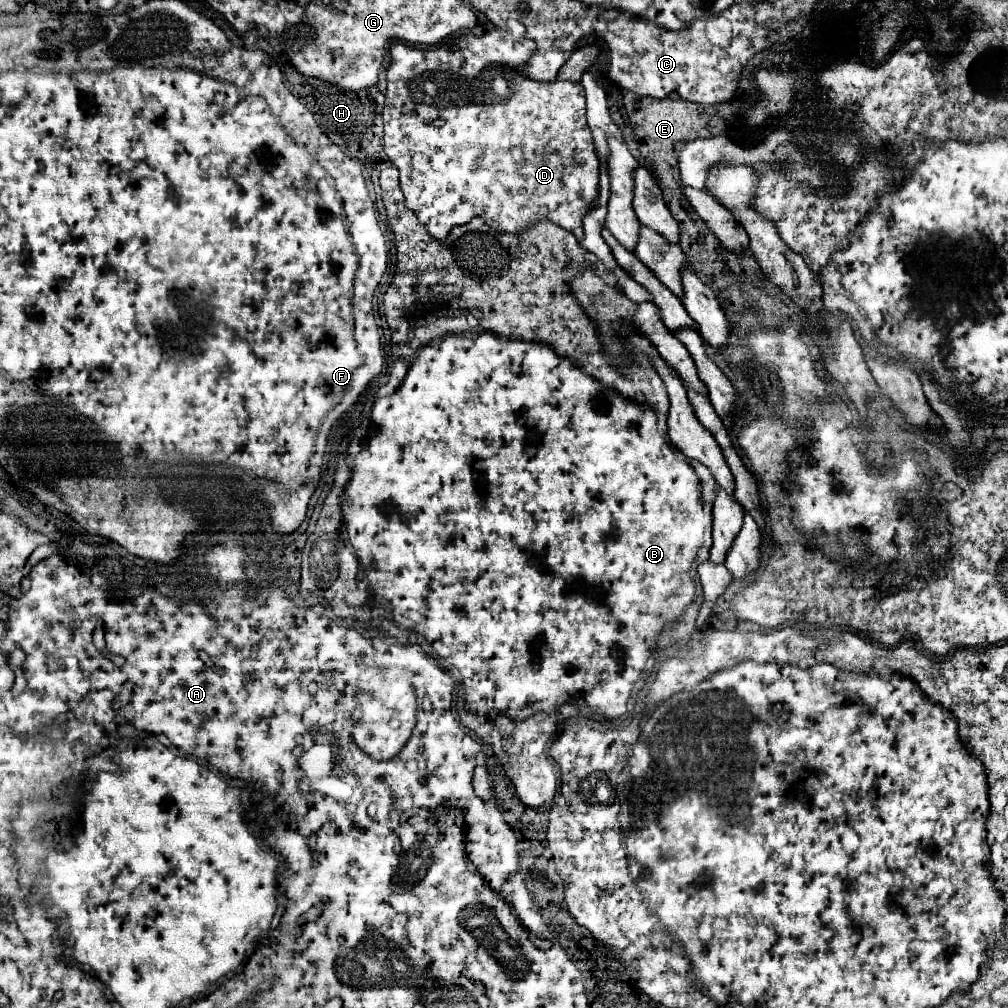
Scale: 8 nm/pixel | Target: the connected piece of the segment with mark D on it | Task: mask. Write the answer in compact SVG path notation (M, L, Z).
M508 21L506 29L494 29L494 31L488 31L484 35L480 35L480 37L466 35L464 39L466 41L464 41L462 49L448 49L444 45L422 49L422 47L412 47L412 45L406 45L406 43L394 43L390 47L390 67L386 71L388 89L386 89L386 103L384 103L384 111L382 111L384 151L386 151L388 159L392 161L392 165L400 171L400 189L404 193L406 207L410 211L414 211L418 221L438 241L444 241L454 227L470 223L474 217L484 219L484 223L488 227L494 227L500 233L524 233L536 221L548 219L548 221L560 225L562 229L574 233L578 241L584 239L582 219L598 203L598 195L600 195L598 193L598 175L600 175L598 167L600 167L600 161L598 161L596 149L592 147L592 133L588 131L588 125L586 125L586 103L584 103L584 89L582 89L582 83L580 82L582 75L590 69L590 65L596 63L598 47L596 45L586 45L586 47L575 49L568 61L561 67L561 70L564 71L559 73L556 81L544 83L544 81L528 79L522 73L528 59L530 59L530 55L532 55L532 51L536 49L534 41L524 37L522 23Z

